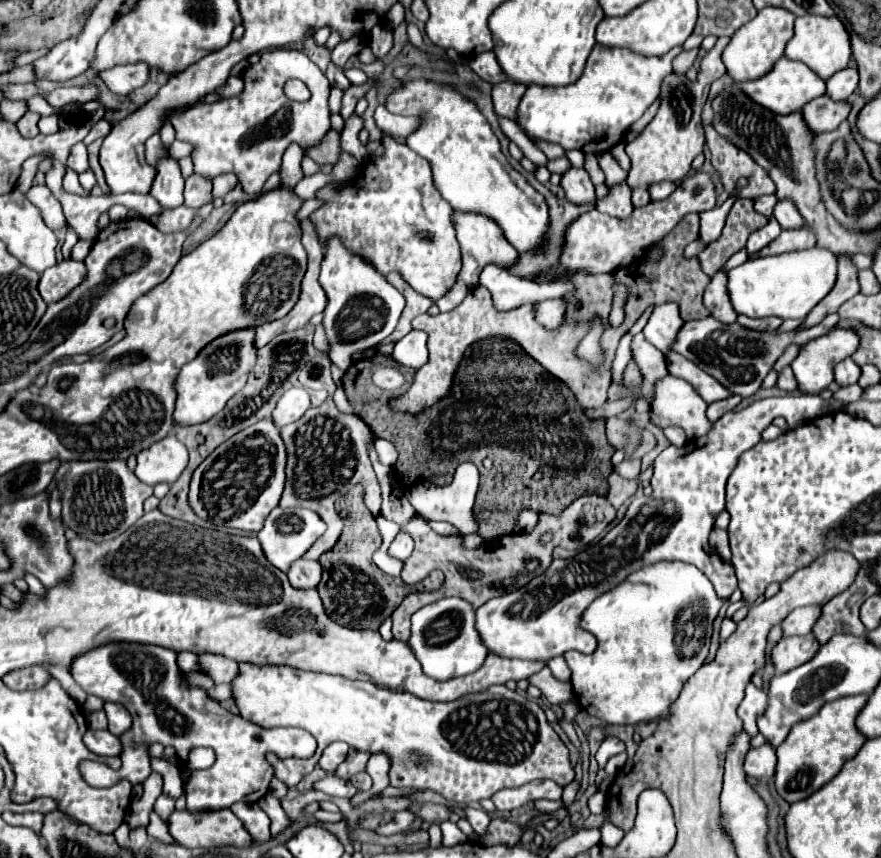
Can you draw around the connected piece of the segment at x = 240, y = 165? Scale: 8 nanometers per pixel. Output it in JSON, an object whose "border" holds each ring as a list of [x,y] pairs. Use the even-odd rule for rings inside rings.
{"border":[[[298,50],[264,52],[260,62],[248,68],[244,82],[246,86],[240,96],[216,102],[218,94],[210,92],[198,100],[204,104],[196,104],[182,114],[172,116],[172,126],[178,140],[196,144],[192,154],[196,174],[206,180],[214,180],[224,172],[244,172],[244,192],[258,196],[268,176],[280,170],[282,154],[292,142],[296,142],[306,154],[308,148],[320,146],[324,140],[330,130],[330,82],[324,72]],[[292,78],[298,78],[308,86],[312,94],[310,100],[294,102],[284,94],[284,84]],[[192,126],[194,130],[190,130]]]}

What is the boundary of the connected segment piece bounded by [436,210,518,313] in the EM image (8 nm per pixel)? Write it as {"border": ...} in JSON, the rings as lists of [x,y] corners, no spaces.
{"border":[[[452,212],[452,222],[454,222],[454,228],[456,228],[456,236],[458,236],[458,242],[460,242],[460,248],[462,248],[462,270],[460,270],[460,276],[456,280],[456,284],[452,286],[450,292],[447,292],[443,297],[436,302],[441,313],[449,312],[458,306],[458,302],[462,302],[466,297],[466,292],[470,292],[476,282],[478,282],[478,276],[482,272],[482,268],[490,262],[498,264],[498,266],[512,266],[518,258],[518,252],[516,248],[512,248],[512,244],[508,244],[508,240],[504,238],[504,232],[500,232],[498,224],[488,218],[488,216],[478,216],[478,214],[468,214],[468,212]]]}

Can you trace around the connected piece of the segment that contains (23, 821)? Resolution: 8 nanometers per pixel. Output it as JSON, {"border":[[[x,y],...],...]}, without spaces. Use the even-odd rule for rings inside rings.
{"border":[[[4,812],[4,820],[12,826],[28,826],[34,832],[40,832],[42,822],[44,822],[44,814],[40,814],[40,812],[24,812],[24,814]]]}

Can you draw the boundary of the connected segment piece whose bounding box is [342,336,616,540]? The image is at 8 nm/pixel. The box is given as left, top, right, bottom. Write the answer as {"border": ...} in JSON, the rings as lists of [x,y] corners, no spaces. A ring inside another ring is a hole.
{"border":[[[494,336],[472,344],[456,370],[450,392],[438,404],[426,408],[420,414],[394,412],[390,408],[390,392],[380,390],[372,382],[372,372],[380,364],[394,364],[394,360],[392,356],[382,356],[376,352],[360,362],[354,362],[344,374],[342,382],[348,402],[356,410],[356,416],[360,416],[370,426],[376,438],[386,438],[396,444],[400,458],[394,468],[398,472],[406,472],[408,480],[414,476],[414,482],[428,480],[444,486],[452,480],[452,474],[460,462],[468,460],[476,466],[482,466],[482,458],[488,456],[494,460],[494,468],[482,472],[482,488],[478,488],[476,494],[476,513],[480,520],[478,532],[484,540],[494,540],[506,532],[512,532],[516,526],[516,514],[528,504],[534,508],[546,504],[548,514],[558,514],[584,492],[598,496],[608,492],[608,476],[614,470],[610,458],[616,448],[606,440],[604,418],[588,420],[584,416],[584,408],[576,404],[572,390],[562,380],[552,378],[550,372],[544,372],[544,368],[540,368],[540,364],[536,364],[536,360],[532,360],[514,340]],[[536,470],[544,472],[540,482],[532,480]]]}

